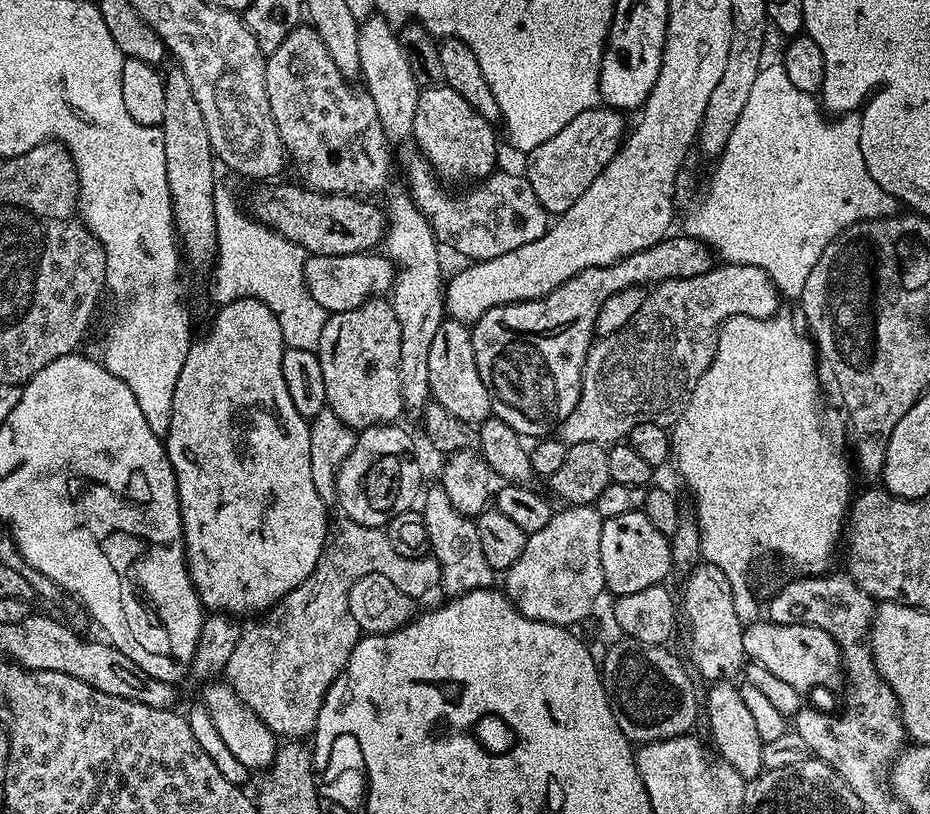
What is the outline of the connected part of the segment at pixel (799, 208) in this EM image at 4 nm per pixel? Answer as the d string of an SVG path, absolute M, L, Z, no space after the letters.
M768 62L761 67L758 78L754 78L754 86L750 89L750 95L746 97L746 106L742 106L742 114L738 114L734 134L730 134L730 142L726 142L724 153L719 156L715 164L716 169L713 170L712 177L708 180L708 189L705 190L700 204L694 205L684 216L683 231L693 239L708 245L723 263L756 266L758 270L762 270L772 279L774 286L784 298L788 298L788 296L798 298L802 294L802 290L806 290L806 278L810 278L810 270L814 270L818 258L822 258L822 250L826 250L826 246L830 246L830 242L838 234L842 234L842 230L863 220L877 220L883 216L897 215L898 212L896 199L886 190L882 190L882 186L878 186L878 182L874 182L874 178L870 178L870 170L866 170L866 158L862 158L862 146L860 145L859 115L844 114L839 118L829 118L822 111L815 95L803 93L790 82L789 75L786 74L784 65L780 62L776 62L776 64Z

